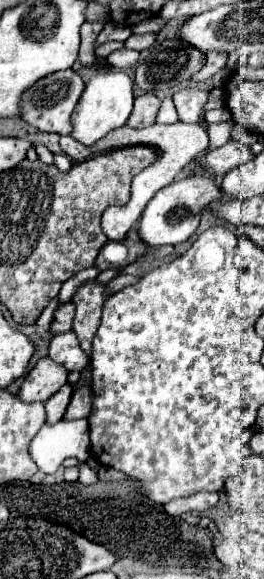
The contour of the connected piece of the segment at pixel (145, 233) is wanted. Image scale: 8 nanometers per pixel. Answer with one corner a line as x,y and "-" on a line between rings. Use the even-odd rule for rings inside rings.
189,176
183,180
175,180
169,186
161,188
151,202
147,204
147,208
143,210
143,216
139,218
139,236
145,244
149,244
151,248
155,246
175,246
181,244
185,240
189,240
193,236
193,232
199,226
201,220
201,212
205,208
209,208
209,202
213,202
213,198
223,198
221,188
217,186
217,182
213,178
207,176

